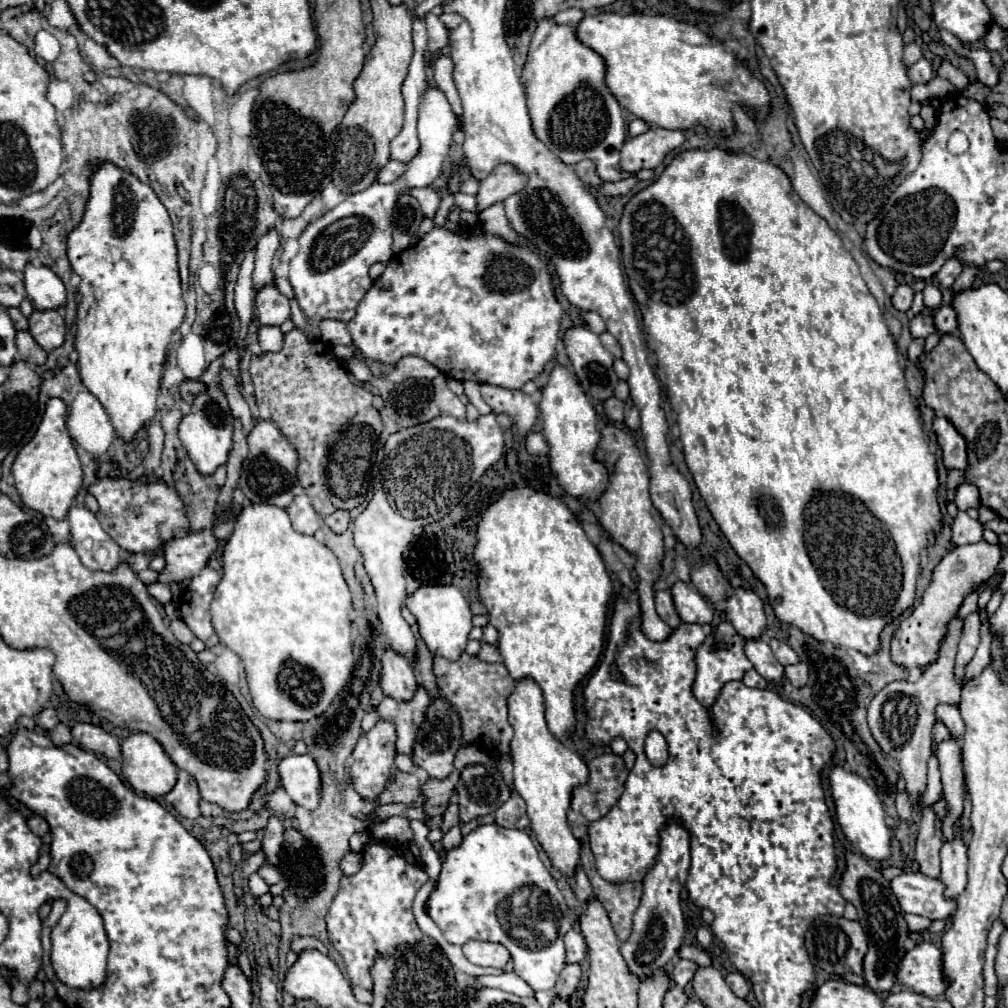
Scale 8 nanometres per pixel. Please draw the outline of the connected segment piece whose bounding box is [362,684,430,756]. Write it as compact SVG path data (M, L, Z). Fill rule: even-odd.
M416 686L416 692L410 700L390 700L384 698L376 712L368 712L362 720L362 730L368 732L372 724L380 718L386 722L392 722L396 726L396 750L404 754L412 754L412 740L416 736L416 728L420 726L420 720L424 720L424 708L428 706L430 692L424 686Z

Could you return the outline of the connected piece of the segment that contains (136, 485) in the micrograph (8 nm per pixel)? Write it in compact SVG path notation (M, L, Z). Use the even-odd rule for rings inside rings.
M124 474L104 476L90 484L88 492L98 500L100 510L96 512L96 518L106 534L110 534L116 544L130 554L154 552L162 544L166 544L166 540L174 538L176 528L188 530L186 504L182 502L174 484L168 484L152 474L142 474L138 478L126 478ZM170 520L172 524L168 524Z

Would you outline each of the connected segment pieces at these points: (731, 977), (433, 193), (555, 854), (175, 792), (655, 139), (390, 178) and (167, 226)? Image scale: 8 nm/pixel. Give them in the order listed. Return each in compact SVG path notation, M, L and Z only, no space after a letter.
M734 972L734 974L728 974L726 976L726 984L730 986L730 990L740 996L740 998L746 998L746 994L750 992L750 986L746 982L746 978L740 974L740 972Z
M426 186L426 188L410 188L408 190L410 196L414 196L418 202L420 202L420 208L424 212L424 216L434 216L438 204L440 204L440 196L438 196L438 190L432 188L432 186Z
M520 678L508 696L508 722L514 728L514 738L510 742L510 756L514 764L514 788L526 800L530 828L536 840L548 854L552 866L566 876L574 874L578 864L578 840L572 836L566 810L570 806L572 788L584 784L588 778L588 768L584 760L568 746L564 746L546 726L544 720L544 700L542 690L532 678Z
M180 770L176 786L164 796L164 802L170 804L180 816L196 818L196 816L200 816L198 800L200 800L200 794L198 794L196 780L194 780L194 794L192 794L192 776L188 772Z
M650 126L644 134L626 138L620 150L622 169L636 173L644 168L656 168L664 156L684 142L684 130L666 130Z
M390 160L380 172L378 172L378 176L376 176L376 182L378 184L392 184L392 182L396 182L404 172L406 172L406 164L404 162L398 162L398 160Z
M108 160L94 168L88 182L90 198L84 216L68 234L68 260L72 272L82 278L78 286L82 300L76 314L78 334L74 346L78 350L78 370L84 386L102 402L116 434L130 442L134 434L156 416L156 398L166 350L174 330L184 320L186 304L182 300L172 222L154 190L140 182L130 170Z

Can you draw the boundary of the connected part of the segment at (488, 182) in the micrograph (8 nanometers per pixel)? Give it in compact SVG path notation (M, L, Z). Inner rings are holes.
M506 164L496 166L492 174L480 182L480 190L476 194L476 200L478 200L476 210L482 212L492 204L506 200L508 196L512 196L512 192L520 192L524 184L526 184L524 176L520 176L514 168L508 168Z

